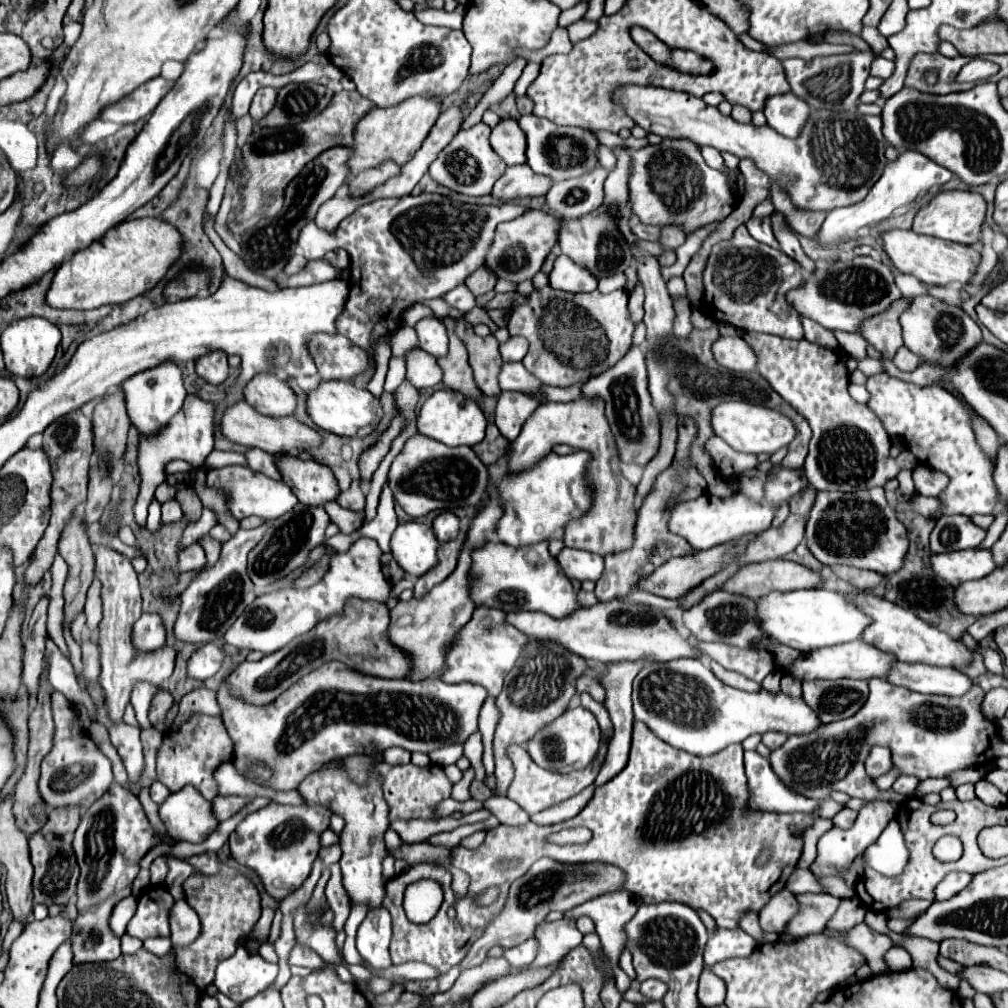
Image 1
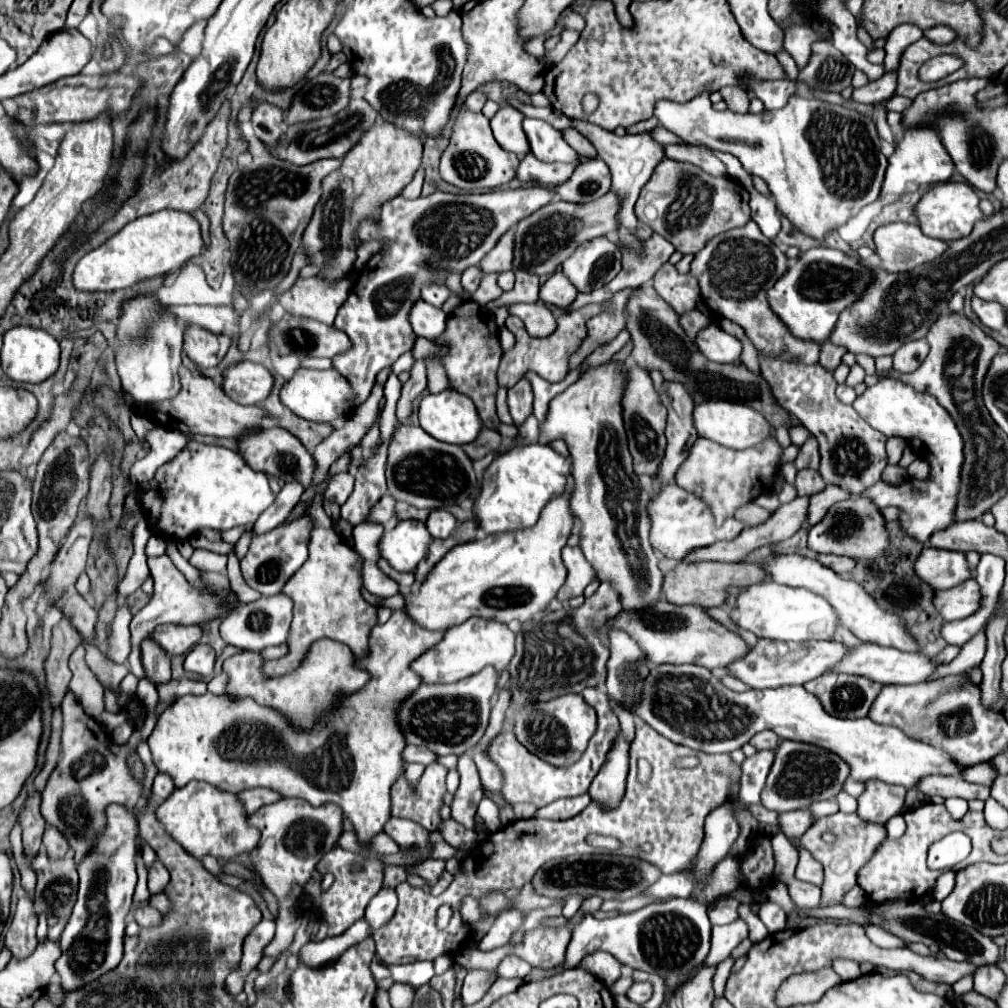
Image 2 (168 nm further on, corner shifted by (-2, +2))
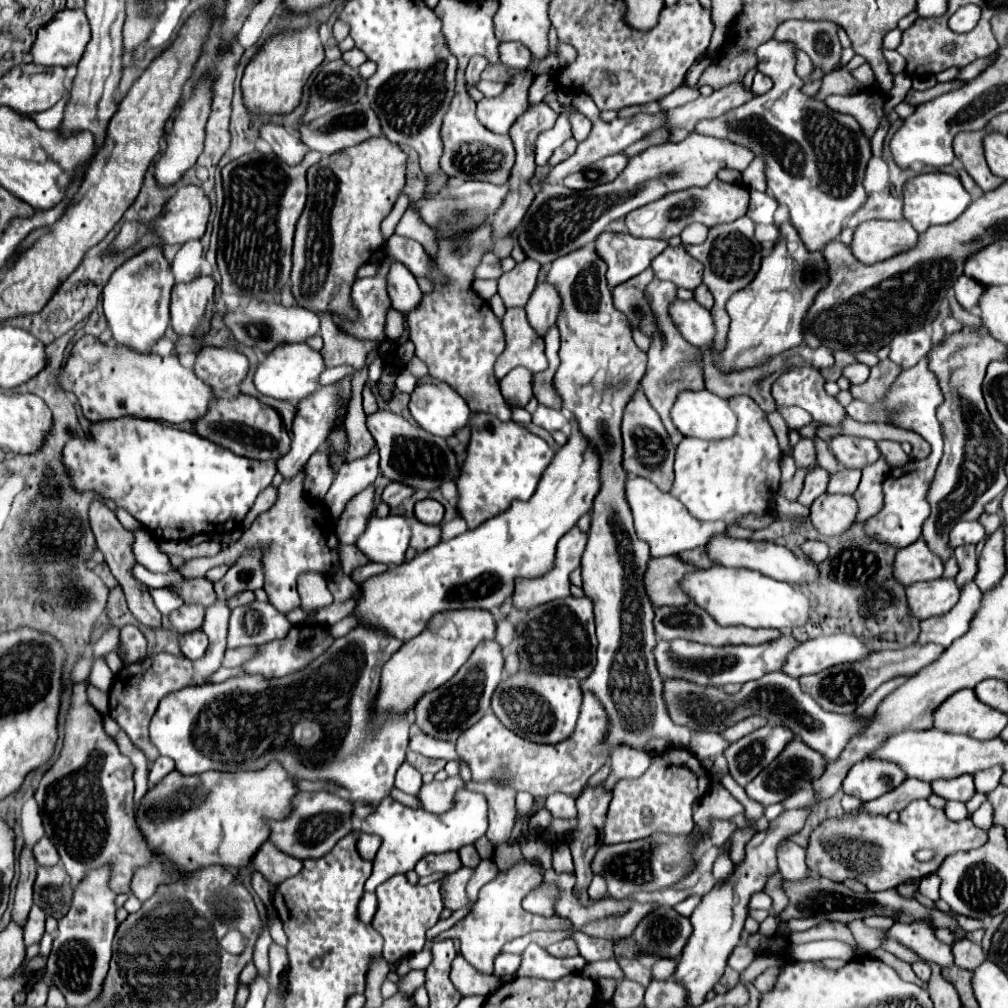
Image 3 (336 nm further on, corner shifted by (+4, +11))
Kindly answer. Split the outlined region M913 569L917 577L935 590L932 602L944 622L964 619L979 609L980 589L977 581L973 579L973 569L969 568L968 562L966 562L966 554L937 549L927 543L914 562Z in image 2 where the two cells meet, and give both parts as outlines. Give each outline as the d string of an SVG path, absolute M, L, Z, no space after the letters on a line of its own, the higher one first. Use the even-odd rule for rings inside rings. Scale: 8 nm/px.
M929 543L914 562L914 573L934 590L948 590L973 578L974 571L966 562L966 554L931 547Z
M973 578L948 590L935 590L932 602L944 622L969 617L979 609L981 600L979 585Z

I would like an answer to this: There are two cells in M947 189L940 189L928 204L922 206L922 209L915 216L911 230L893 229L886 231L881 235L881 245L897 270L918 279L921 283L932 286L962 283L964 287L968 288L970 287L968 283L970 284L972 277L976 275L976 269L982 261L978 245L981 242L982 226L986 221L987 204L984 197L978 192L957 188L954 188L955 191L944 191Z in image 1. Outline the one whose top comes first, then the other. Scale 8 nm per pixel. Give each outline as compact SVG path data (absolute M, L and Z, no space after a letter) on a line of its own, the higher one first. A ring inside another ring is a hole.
M948 188L940 189L938 194L935 195L928 204L922 206L922 209L920 209L915 216L913 221L914 225L911 230L914 231L914 233L929 235L931 237L939 237L939 239L954 241L955 243L960 243L961 245L980 245L982 226L986 221L986 200L978 192L973 192L972 190L968 191L954 188L955 191L944 191L947 189Z
M893 229L882 235L882 246L891 260L893 266L903 274L918 279L927 285L945 285L949 283L962 283L964 287L970 287L972 277L976 275L976 269L982 261L980 247L961 245L954 241L946 241L939 237L921 235L912 230Z

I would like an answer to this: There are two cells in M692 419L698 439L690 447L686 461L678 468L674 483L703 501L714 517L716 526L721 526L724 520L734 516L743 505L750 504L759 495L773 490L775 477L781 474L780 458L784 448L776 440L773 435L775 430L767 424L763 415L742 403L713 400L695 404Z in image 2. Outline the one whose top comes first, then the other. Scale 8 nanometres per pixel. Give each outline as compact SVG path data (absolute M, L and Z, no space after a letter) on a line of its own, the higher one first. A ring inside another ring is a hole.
M713 400L695 404L692 419L695 432L698 432L698 437L706 438L709 441L734 450L755 447L758 442L764 441L764 439L775 433L775 430L767 424L761 413L751 409L748 405L742 405L742 403Z
M775 435L744 450L730 449L698 437L690 447L688 458L678 468L674 483L703 501L714 517L716 526L721 526L724 520L734 516L743 505L750 504L759 495L773 490L775 477L781 474L780 458L783 451L784 448Z

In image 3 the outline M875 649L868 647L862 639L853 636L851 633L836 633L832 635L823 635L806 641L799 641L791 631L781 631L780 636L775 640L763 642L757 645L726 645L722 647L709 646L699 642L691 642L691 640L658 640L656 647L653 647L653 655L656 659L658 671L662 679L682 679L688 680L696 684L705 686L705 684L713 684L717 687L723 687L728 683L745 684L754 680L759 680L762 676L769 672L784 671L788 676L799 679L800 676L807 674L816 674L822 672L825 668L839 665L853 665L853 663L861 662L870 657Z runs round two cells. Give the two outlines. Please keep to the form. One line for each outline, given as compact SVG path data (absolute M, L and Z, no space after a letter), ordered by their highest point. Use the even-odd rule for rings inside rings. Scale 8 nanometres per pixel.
M781 631L775 640L757 645L726 645L722 647L709 646L691 640L658 640L653 647L658 671L662 679L682 679L705 686L713 684L723 687L728 683L745 684L759 680L769 672L780 672L793 648L801 641L793 636L791 631Z
M851 633L823 635L801 641L793 648L782 671L799 679L800 676L816 674L831 666L853 665L869 658L874 652L875 649Z

